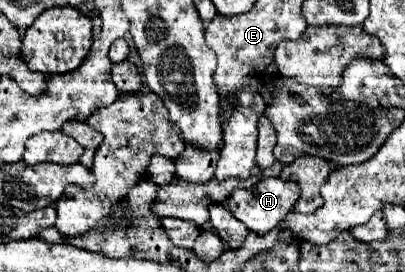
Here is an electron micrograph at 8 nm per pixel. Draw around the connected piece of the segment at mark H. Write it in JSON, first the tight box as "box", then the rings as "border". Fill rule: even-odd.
{"box":[228,178,300,234],"border":[[[262,178],[248,190],[242,188],[242,190],[232,192],[228,198],[228,208],[240,222],[246,224],[246,228],[258,234],[264,234],[276,228],[284,220],[284,216],[292,210],[294,202],[298,200],[298,196],[300,196],[300,188],[296,182],[282,180],[282,178]]]}

